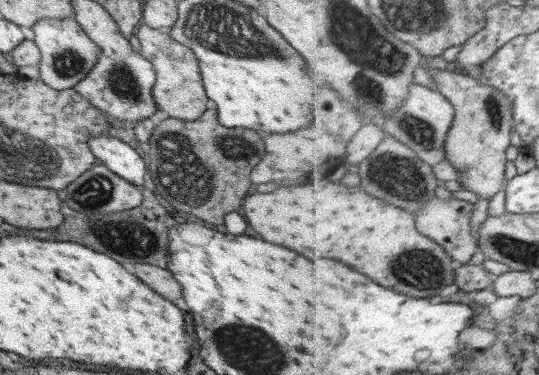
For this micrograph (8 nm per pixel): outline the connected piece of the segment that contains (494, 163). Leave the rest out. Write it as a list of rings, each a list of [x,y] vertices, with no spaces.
[[[424,58],[422,64],[433,77],[438,90],[452,101],[457,113],[455,124],[447,138],[447,158],[451,164],[460,172],[458,181],[472,192],[479,195],[479,199],[492,199],[498,192],[506,190],[508,180],[506,179],[506,164],[508,164],[508,149],[512,146],[512,132],[516,131],[515,110],[511,98],[501,90],[488,86],[471,77],[467,72],[456,73],[450,70],[432,68],[430,58]]]

